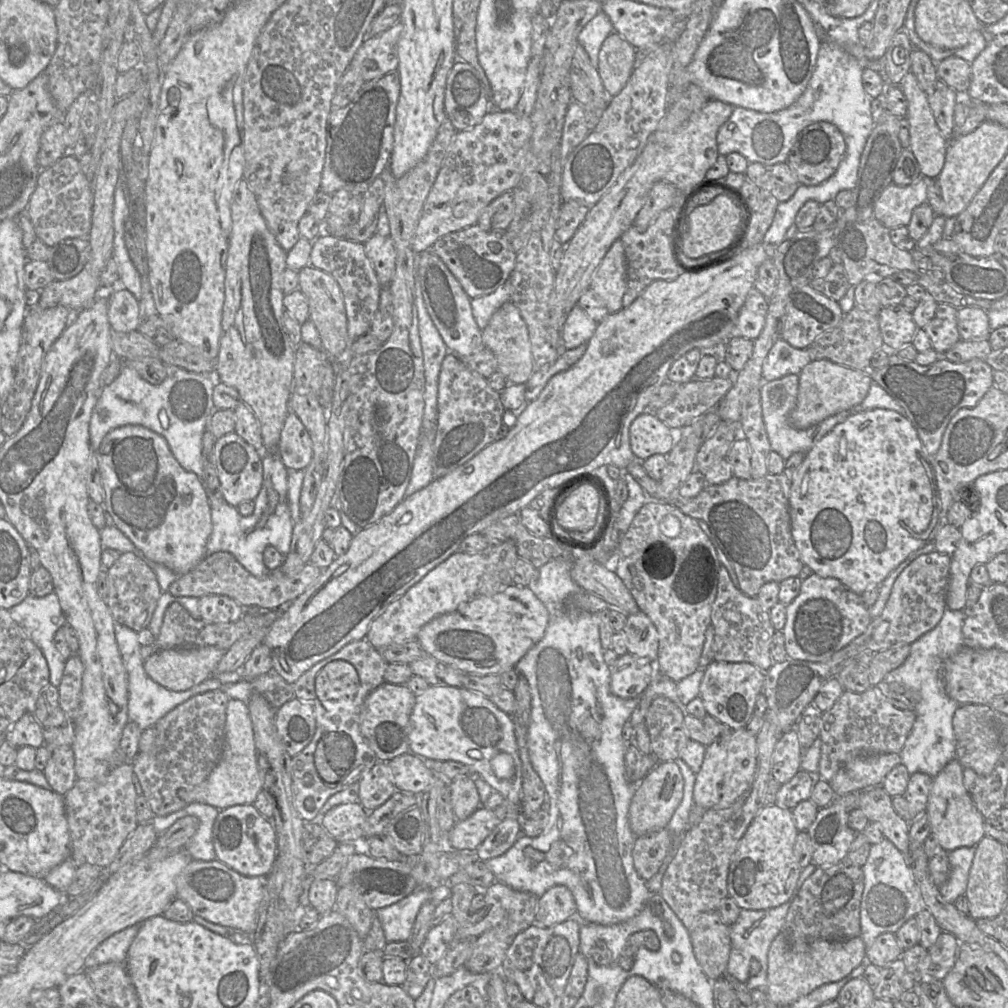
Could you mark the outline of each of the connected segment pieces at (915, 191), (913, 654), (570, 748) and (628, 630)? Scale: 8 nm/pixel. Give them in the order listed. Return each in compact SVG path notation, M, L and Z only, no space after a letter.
M922 175L910 185L899 186L891 183L874 205L874 218L888 229L907 226L913 210L927 202L927 188L933 181L933 178Z
M946 609L938 625L910 644L905 662L889 672L883 683L898 683L916 690L920 699L914 707L916 720L900 752L901 763L910 775L920 772L934 778L951 760L956 758L956 739L953 716L960 706L951 699L944 685L946 662L963 647L963 611Z
M561 557L552 559L539 568L539 579L531 591L547 608L549 612L549 622L543 638L530 648L514 667L518 675L524 676L529 683L531 713L526 745L532 767L544 783L546 793L550 799L549 826L543 834L537 837L528 837L522 834L519 835L509 850L502 854L501 857L498 856L497 858L489 859L486 864L488 869L494 874L496 881L502 882L516 891L532 893L538 898L548 889L557 885L564 885L571 891L575 899L577 906L576 917L581 922L612 925L624 922L637 915L645 903L649 902L649 896L651 893L646 886L646 881L638 875L633 865L632 850L637 837L630 829L628 812L637 784L629 782L625 776L624 757L628 744L625 743L622 738L623 725L626 721L630 720L633 710L640 701L640 696L630 699L622 699L611 693L610 668L604 662L604 649L602 648L600 639L601 614L603 613L581 612L579 614L567 614L565 612L563 607L564 600L570 594L581 590L579 585L571 577L573 563L573 558Z
M638 611L627 616L623 628L629 654L640 658L640 662L655 663L658 655L658 632L650 618Z

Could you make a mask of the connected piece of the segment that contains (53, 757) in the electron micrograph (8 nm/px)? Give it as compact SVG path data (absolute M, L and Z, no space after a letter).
M44 744L48 761L43 771L52 790L64 796L75 784L75 757L72 746Z

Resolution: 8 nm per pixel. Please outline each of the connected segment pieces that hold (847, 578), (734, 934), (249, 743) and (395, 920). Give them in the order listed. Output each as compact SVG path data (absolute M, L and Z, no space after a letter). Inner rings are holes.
M872 409L859 412L837 424L806 453L802 464L790 477L790 483L791 532L802 563L810 567L814 574L824 578L838 579L857 595L861 595L872 585L880 585L912 552L931 541L941 526L940 493L932 465L911 422L905 415L890 409Z
M811 862L811 864L801 870L795 890L787 902L778 907L764 910L741 909L736 922L730 927L731 950L727 964L727 973L743 983L750 992L760 988L764 989L766 993L769 947L774 938L783 930L788 910L797 897L802 885L816 869L817 866ZM752 960L759 961L761 965L759 973L755 976L749 975Z
M229 699L226 708L224 747L221 758L209 776L187 793L186 802L205 803L220 811L235 805L253 804L262 790L258 751L248 706L238 699Z
M442 883L434 889L417 888L412 894L389 906L375 911L381 922L387 942L410 939L417 914L425 902L437 905L451 895L448 883Z

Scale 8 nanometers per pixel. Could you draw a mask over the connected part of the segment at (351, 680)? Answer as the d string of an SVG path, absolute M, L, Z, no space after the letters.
M333 660L327 663L316 675L315 693L321 704L326 707L325 701L330 701L333 705L347 708L353 708L353 700L358 692L360 680L355 667L345 660Z

